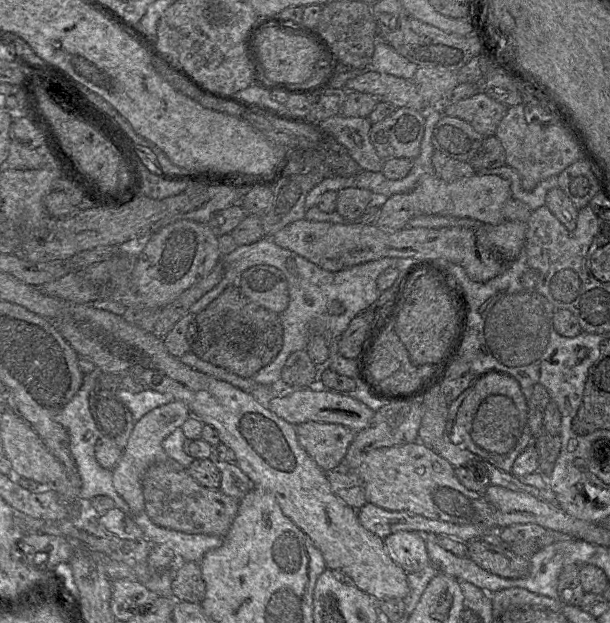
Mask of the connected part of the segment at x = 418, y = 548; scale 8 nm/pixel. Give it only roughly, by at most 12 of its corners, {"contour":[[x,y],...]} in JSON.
{"contour":[[398,531],[383,540],[406,573],[431,564],[422,533]]}

